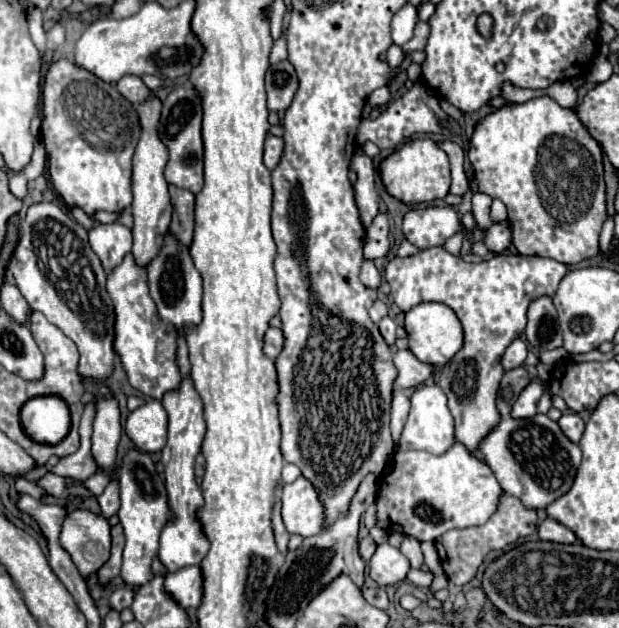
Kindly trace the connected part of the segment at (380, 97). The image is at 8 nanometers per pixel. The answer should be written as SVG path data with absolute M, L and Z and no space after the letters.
M388 87L376 89L376 91L368 97L368 101L370 101L372 105L386 105L386 103L390 101L390 91L388 91Z

